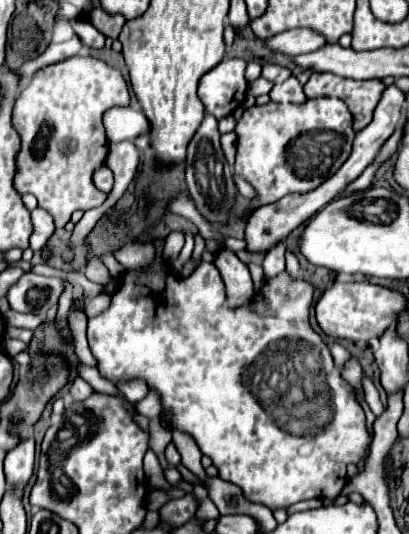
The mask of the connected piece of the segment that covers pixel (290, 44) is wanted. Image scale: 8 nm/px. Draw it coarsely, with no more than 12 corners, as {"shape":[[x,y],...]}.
{"shape":[[308,28],[286,30],[264,40],[282,54],[306,54],[326,44]]}

